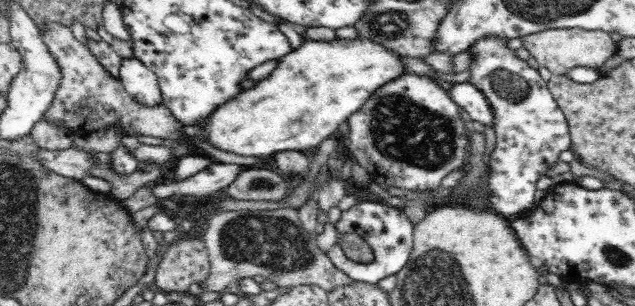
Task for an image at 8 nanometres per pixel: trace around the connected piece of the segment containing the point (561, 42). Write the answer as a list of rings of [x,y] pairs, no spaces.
[[[582,28],[548,29],[523,37],[524,44],[531,56],[545,66],[552,75],[566,75],[574,67],[586,67],[599,70],[600,67],[617,52],[617,44],[604,31],[591,31]]]

